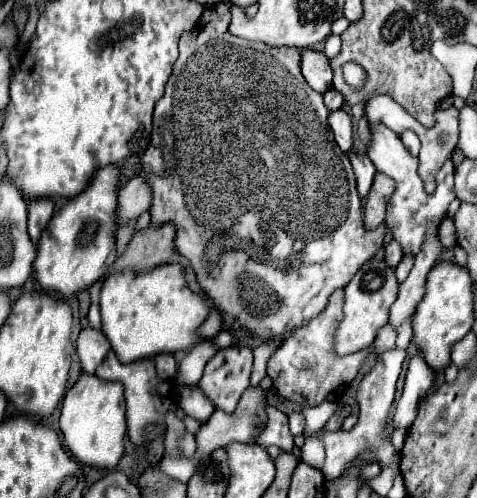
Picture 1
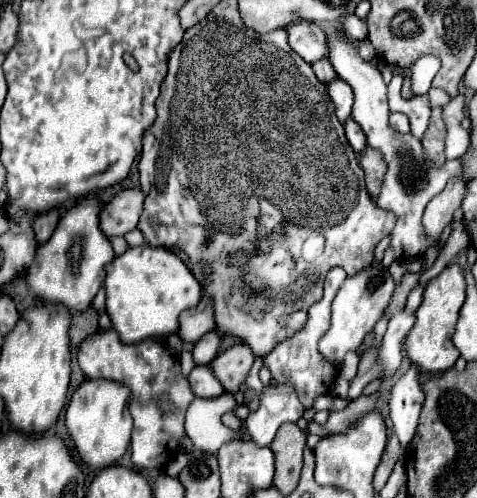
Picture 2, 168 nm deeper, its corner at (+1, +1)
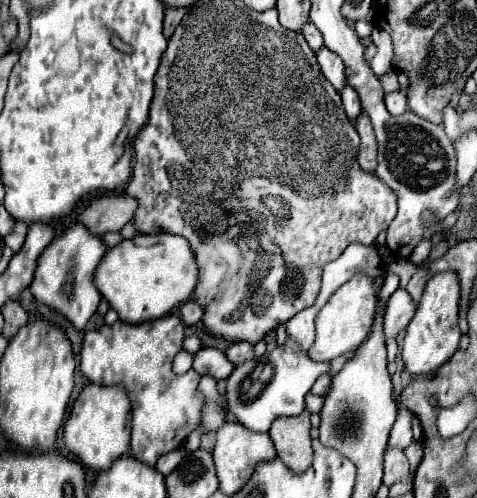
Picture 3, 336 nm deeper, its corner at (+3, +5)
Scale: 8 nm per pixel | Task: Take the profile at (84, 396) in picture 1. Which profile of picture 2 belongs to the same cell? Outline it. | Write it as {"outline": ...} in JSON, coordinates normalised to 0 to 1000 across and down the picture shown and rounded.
{"outline":[[[180,761],[147,801],[138,821],[138,857],[168,922],[193,942],[218,942],[243,930],[273,894],[273,857],[260,845],[260,821],[273,781],[243,765]]]}

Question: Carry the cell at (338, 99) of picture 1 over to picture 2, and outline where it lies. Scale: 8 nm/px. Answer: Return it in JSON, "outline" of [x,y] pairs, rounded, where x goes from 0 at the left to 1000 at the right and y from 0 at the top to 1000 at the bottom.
{"outline":[[[675,114],[675,118],[667,118],[662,127],[654,127],[654,139],[658,139],[662,155],[667,155],[675,167],[688,167],[688,163],[696,163],[696,159],[709,155],[709,151],[700,151],[700,139],[696,139],[688,114]]]}

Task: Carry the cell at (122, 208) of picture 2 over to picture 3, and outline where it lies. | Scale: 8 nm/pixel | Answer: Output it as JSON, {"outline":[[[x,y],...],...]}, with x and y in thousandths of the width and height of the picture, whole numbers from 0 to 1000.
{"outline":[[[264,388],[210,396],[189,408],[189,416],[164,436],[197,472],[218,472],[226,464],[252,464],[277,436],[289,404]]]}

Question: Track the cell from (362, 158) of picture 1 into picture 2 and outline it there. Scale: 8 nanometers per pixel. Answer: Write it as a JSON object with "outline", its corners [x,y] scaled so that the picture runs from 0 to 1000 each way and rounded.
{"outline":[[[730,235],[730,239],[725,239],[721,255],[725,255],[725,275],[730,275],[734,291],[742,295],[742,303],[746,303],[746,307],[755,307],[755,303],[767,295],[767,275],[763,275],[759,259],[751,255],[751,247],[746,247],[738,235]]]}

